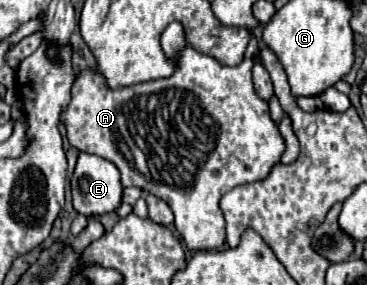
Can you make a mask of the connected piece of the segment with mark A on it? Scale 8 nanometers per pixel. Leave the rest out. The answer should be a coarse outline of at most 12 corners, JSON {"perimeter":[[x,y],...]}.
{"perimeter":[[161,34],[170,78],[84,70],[68,140],[162,198],[190,250],[284,152],[253,60]]}

